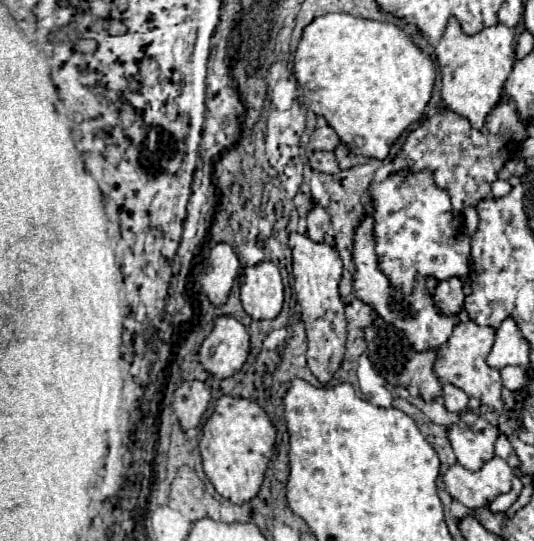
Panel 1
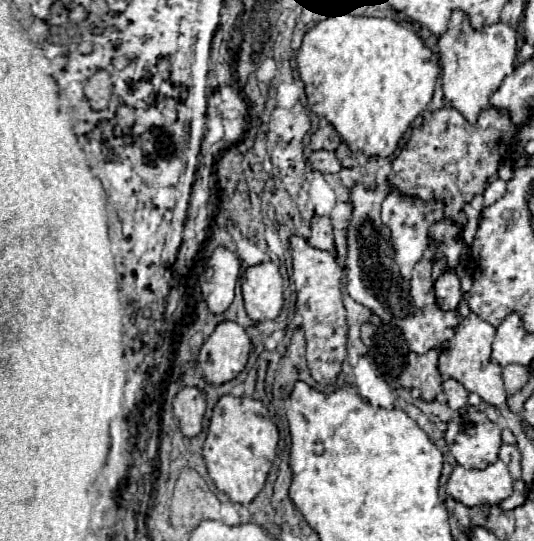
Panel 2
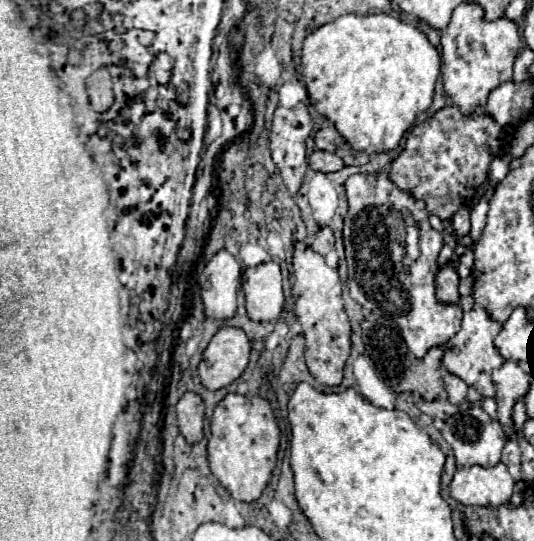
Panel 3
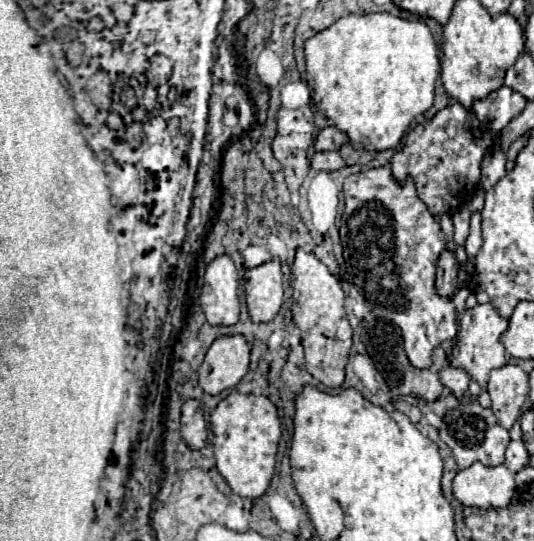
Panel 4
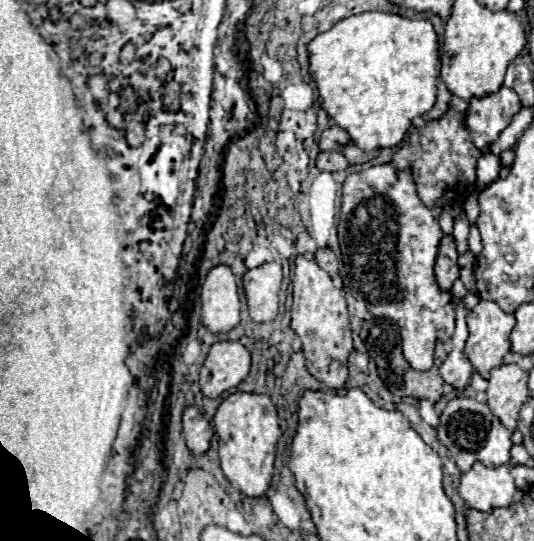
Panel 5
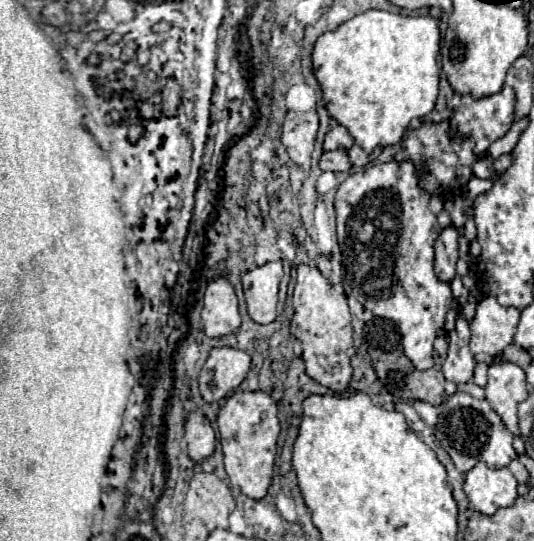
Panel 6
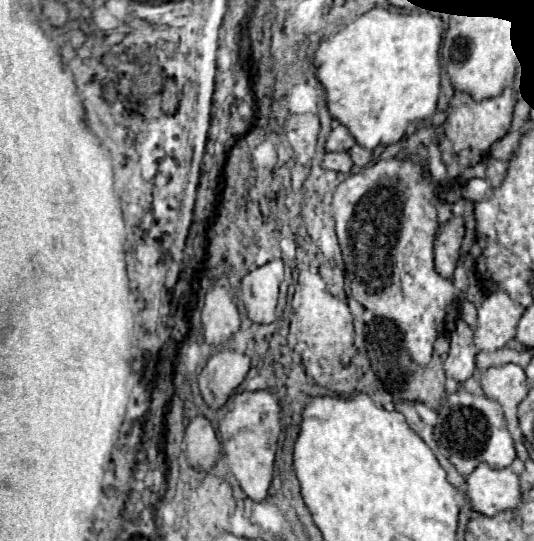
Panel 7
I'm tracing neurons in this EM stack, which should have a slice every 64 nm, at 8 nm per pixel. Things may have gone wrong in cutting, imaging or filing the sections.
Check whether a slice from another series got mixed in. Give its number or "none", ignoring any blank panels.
none

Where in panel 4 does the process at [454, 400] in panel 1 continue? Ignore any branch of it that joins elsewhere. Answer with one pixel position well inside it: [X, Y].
[456, 380]

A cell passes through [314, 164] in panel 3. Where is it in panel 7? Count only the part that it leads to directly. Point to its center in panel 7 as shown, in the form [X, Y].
[340, 162]

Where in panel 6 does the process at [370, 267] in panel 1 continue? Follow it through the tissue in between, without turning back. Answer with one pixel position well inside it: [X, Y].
[386, 231]

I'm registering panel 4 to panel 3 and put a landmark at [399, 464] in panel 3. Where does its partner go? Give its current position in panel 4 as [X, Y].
[399, 464]

